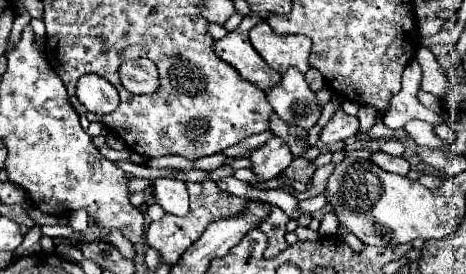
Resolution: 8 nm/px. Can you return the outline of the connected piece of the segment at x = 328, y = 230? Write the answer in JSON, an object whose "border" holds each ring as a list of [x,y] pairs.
{"border":[[[327,212],[321,220],[321,228],[319,228],[319,234],[321,236],[335,236],[337,234],[337,226],[339,226],[339,220],[335,216],[335,212]]]}

